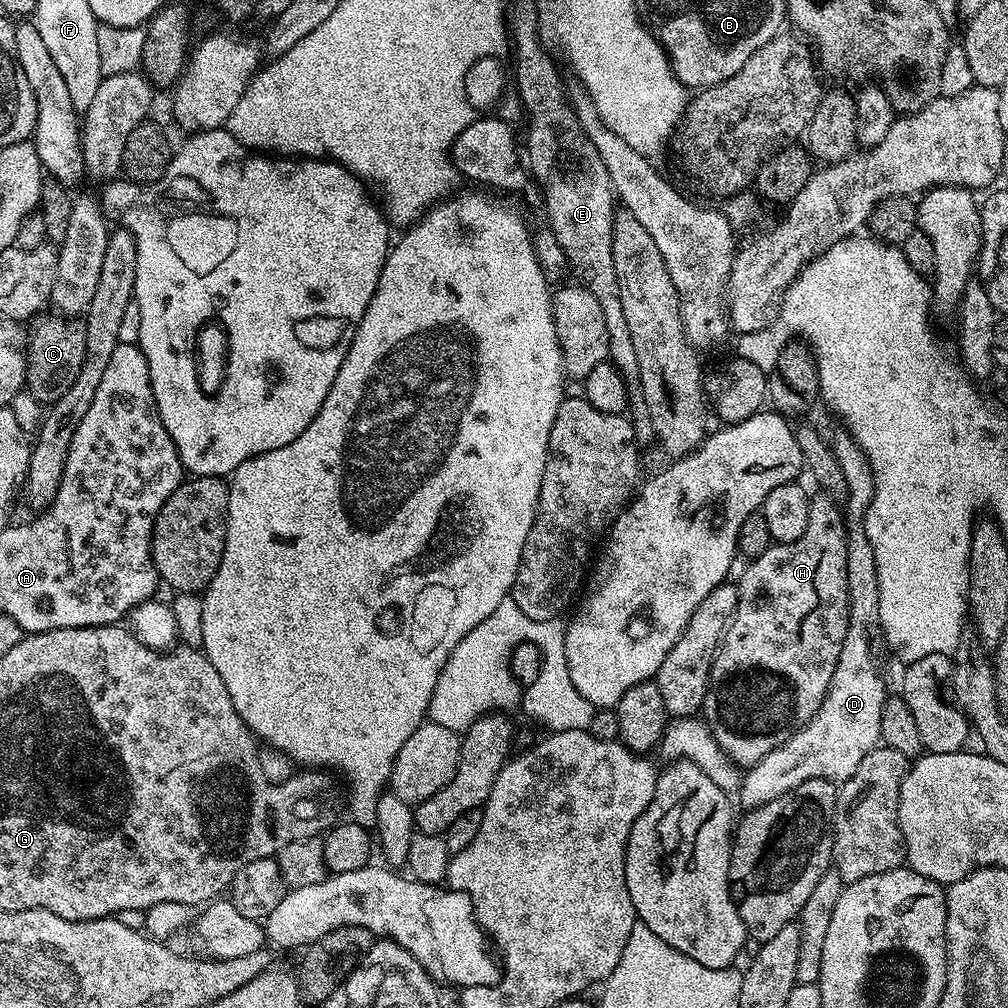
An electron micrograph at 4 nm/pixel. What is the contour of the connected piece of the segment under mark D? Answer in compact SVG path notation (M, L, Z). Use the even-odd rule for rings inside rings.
M840 430L832 438L832 445L838 464L842 466L842 474L845 475L848 494L844 502L849 609L847 634L843 639L831 685L814 718L804 728L799 728L782 746L766 754L757 764L751 765L743 775L738 799L744 810L762 806L769 798L788 791L790 782L784 776L784 764L788 764L788 760L796 764L796 776L804 780L843 782L857 772L866 754L881 743L882 706L887 700L888 690L874 662L868 630L868 627L875 627L879 621L880 587L873 546L865 530L865 514L873 498L875 483L869 460L847 431Z

